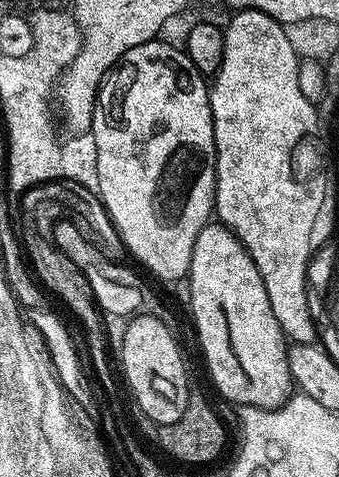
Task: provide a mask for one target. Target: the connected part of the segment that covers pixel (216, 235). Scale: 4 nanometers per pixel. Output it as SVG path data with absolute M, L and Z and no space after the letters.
M210 222L199 234L191 254L187 283L191 290L188 307L193 311L197 340L218 394L236 406L276 407L283 404L291 392L287 338L281 333L279 322L275 322L271 301L267 299L267 286L263 286L255 262L240 240L223 224Z

